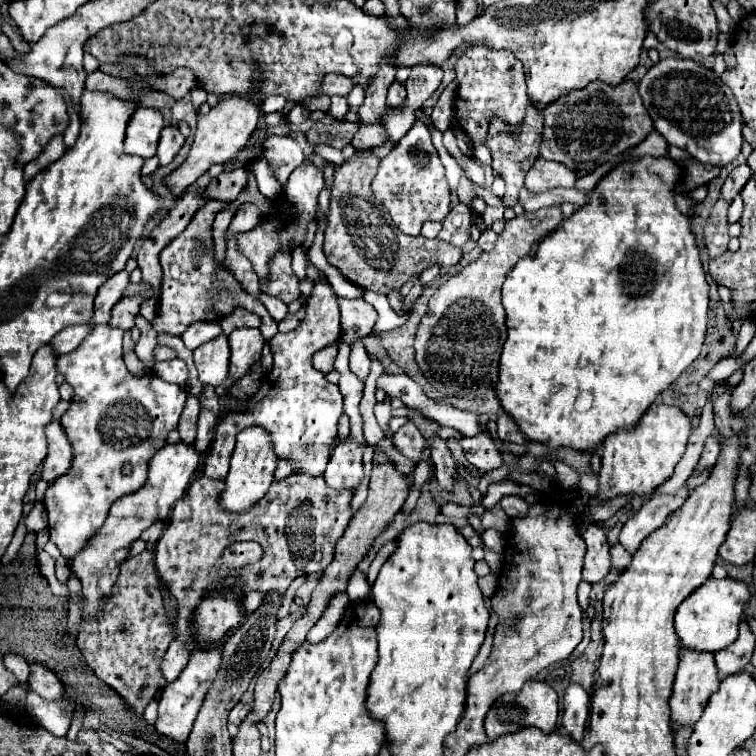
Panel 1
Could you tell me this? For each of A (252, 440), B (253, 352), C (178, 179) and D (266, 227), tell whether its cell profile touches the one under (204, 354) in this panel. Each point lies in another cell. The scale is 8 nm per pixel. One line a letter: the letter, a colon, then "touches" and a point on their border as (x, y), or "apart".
A: apart
B: touches (230, 355)
C: apart
D: apart

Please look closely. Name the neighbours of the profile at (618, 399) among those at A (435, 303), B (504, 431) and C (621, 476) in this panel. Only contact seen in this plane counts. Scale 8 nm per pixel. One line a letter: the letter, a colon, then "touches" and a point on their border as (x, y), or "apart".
A: touches (501, 299)
B: touches (515, 422)
C: touches (627, 428)

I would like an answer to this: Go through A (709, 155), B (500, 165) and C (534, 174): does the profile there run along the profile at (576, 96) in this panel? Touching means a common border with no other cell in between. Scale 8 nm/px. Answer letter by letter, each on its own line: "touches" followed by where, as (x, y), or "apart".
A: touches (645, 106)
B: touches (541, 133)
C: touches (559, 162)

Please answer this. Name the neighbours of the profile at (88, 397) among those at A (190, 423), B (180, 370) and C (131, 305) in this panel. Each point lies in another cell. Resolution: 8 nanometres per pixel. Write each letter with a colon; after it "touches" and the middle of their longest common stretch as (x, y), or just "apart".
A: touches (181, 414)
B: touches (166, 381)
C: touches (115, 327)

